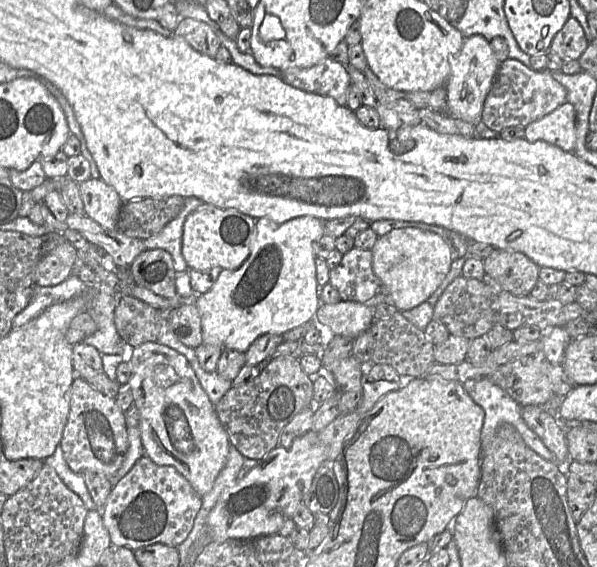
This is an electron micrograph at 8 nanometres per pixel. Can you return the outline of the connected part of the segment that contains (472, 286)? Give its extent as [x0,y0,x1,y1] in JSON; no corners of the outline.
[433,276,567,340]

